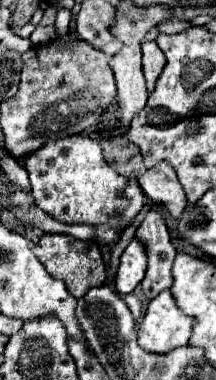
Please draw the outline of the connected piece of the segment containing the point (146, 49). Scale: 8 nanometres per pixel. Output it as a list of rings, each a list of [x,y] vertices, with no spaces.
[[[145,42],[143,44],[143,74],[147,80],[147,90],[153,92],[157,78],[161,76],[167,60],[157,42]]]

